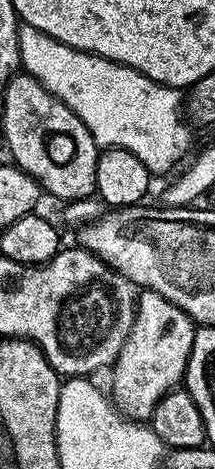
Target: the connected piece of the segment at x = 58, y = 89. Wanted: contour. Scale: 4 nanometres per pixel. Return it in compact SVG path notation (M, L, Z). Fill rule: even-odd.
M26 23L18 27L17 37L21 51L21 68L28 75L34 76L45 89L55 94L84 122L98 149L127 150L135 154L135 158L139 158L139 162L143 162L143 166L147 166L151 174L169 172L184 158L185 151L189 148L190 125L183 119L183 96L178 89L171 88L168 84L157 84L142 72L116 64L102 56L92 56L90 52L75 50Z

